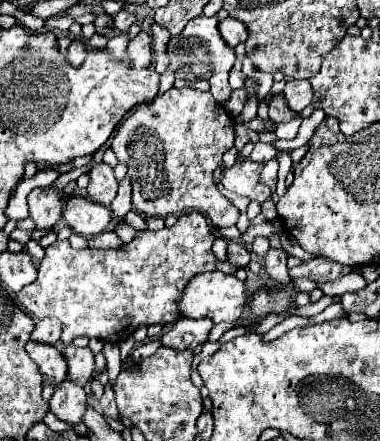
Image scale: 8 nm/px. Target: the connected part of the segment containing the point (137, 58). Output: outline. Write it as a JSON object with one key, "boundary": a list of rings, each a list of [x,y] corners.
{"boundary":[[[139,31],[139,35],[129,41],[127,61],[129,61],[129,65],[133,69],[151,67],[151,63],[153,63],[153,47],[151,47],[151,35],[149,33]]]}

